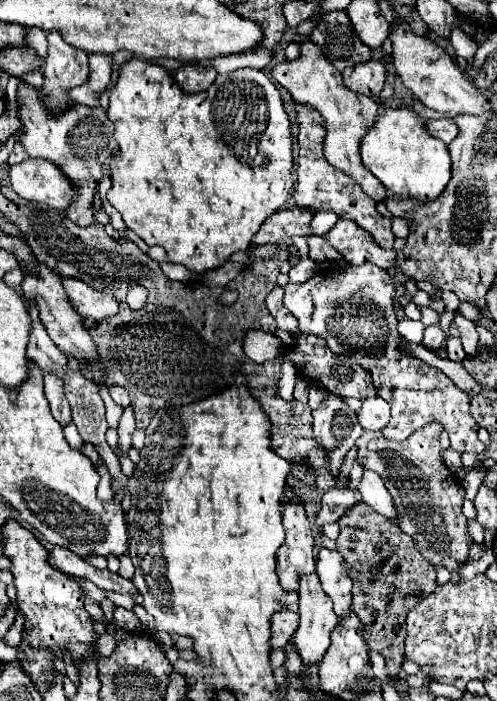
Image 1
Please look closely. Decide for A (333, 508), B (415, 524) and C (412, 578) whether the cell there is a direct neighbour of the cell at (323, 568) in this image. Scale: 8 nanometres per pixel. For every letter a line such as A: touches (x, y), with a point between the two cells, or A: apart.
A: apart
B: apart
C: touches (348, 575)

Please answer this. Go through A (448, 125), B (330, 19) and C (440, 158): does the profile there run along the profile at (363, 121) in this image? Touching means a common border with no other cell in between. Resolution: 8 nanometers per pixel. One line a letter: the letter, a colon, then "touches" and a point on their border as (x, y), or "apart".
A: apart
B: touches (324, 54)
C: touches (362, 161)

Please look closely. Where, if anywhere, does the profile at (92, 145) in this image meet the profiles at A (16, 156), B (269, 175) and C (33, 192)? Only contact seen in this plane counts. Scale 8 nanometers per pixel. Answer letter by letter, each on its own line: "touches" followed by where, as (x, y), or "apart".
A: touches (22, 144)
B: touches (113, 136)
C: touches (62, 173)

